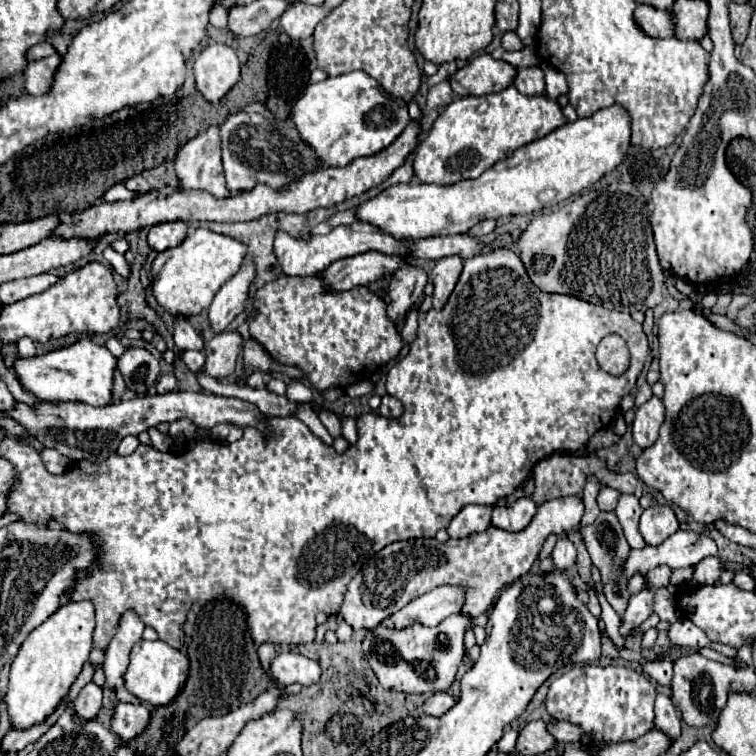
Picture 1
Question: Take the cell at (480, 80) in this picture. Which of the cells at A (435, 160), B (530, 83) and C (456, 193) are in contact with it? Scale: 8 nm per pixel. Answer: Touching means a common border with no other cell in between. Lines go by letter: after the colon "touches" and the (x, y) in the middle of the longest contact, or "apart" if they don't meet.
A: touches (485, 94)
B: touches (513, 76)
C: apart

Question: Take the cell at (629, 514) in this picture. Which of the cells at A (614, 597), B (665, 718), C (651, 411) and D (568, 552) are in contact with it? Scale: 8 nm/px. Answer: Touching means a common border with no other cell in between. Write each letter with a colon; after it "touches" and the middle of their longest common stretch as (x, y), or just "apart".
A: touches (622, 529)
B: apart
C: apart
D: apart

